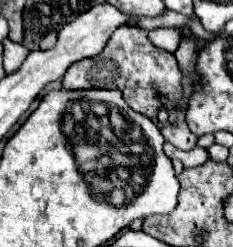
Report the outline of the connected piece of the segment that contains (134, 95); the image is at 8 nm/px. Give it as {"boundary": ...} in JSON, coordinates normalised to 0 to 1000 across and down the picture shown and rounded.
{"boundary":[[[515,105],[446,202],[421,227],[318,251],[266,324],[275,356],[506,356],[567,445],[670,478],[704,429],[704,397],[764,421],[781,405],[781,300],[738,211],[661,186],[635,154],[635,121],[601,105]]]}

